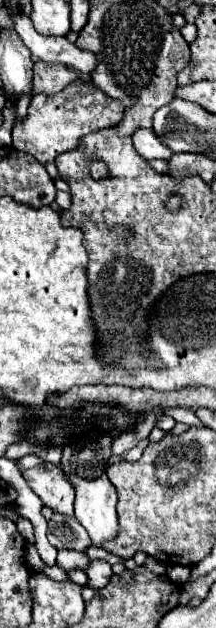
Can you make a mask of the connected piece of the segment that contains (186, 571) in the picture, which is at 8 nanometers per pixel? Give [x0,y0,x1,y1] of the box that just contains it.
[167,565,191,585]

